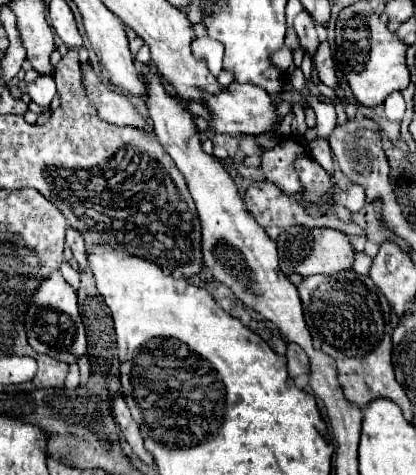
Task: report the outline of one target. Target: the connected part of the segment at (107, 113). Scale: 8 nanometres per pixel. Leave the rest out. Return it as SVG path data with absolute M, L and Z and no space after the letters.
M91 63L81 65L81 79L83 79L83 87L87 91L89 101L93 101L93 105L103 121L109 121L113 125L131 125L131 127L139 127L143 131L153 133L151 121L145 121L125 95L111 93L103 85L99 75L93 71Z

